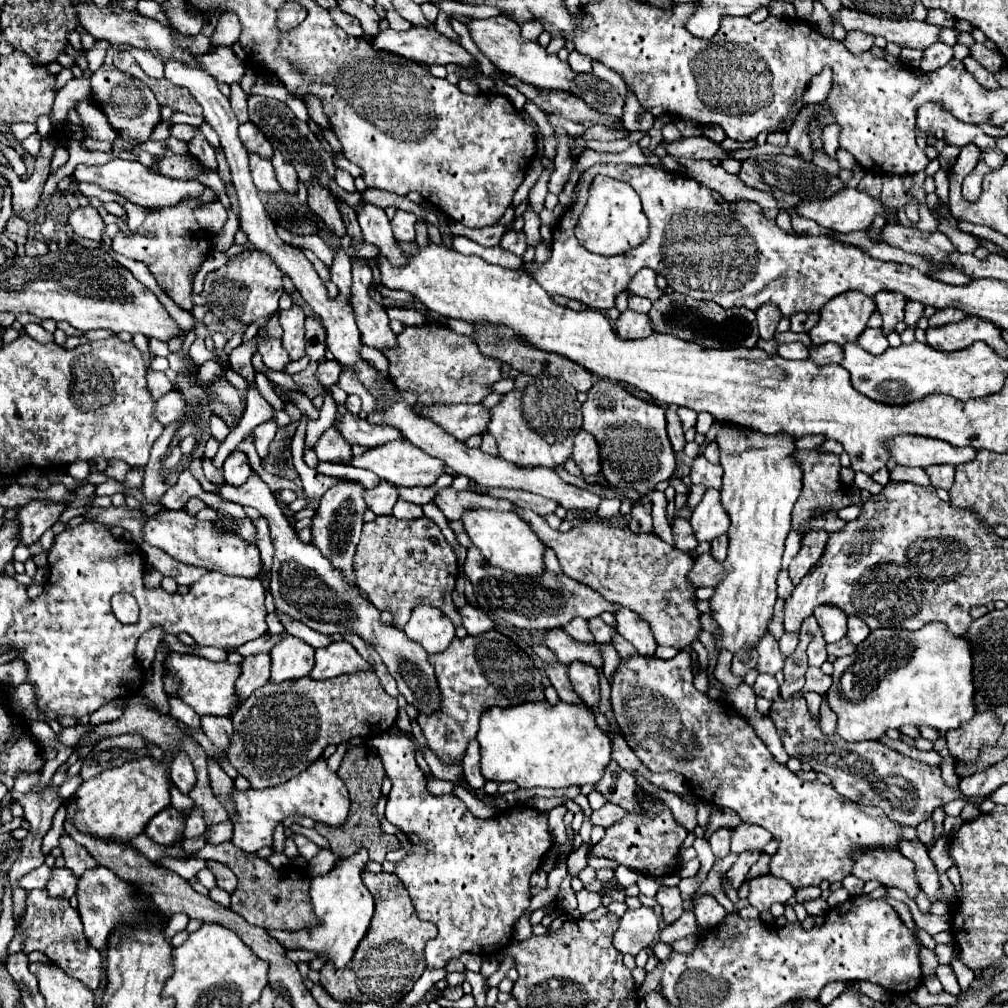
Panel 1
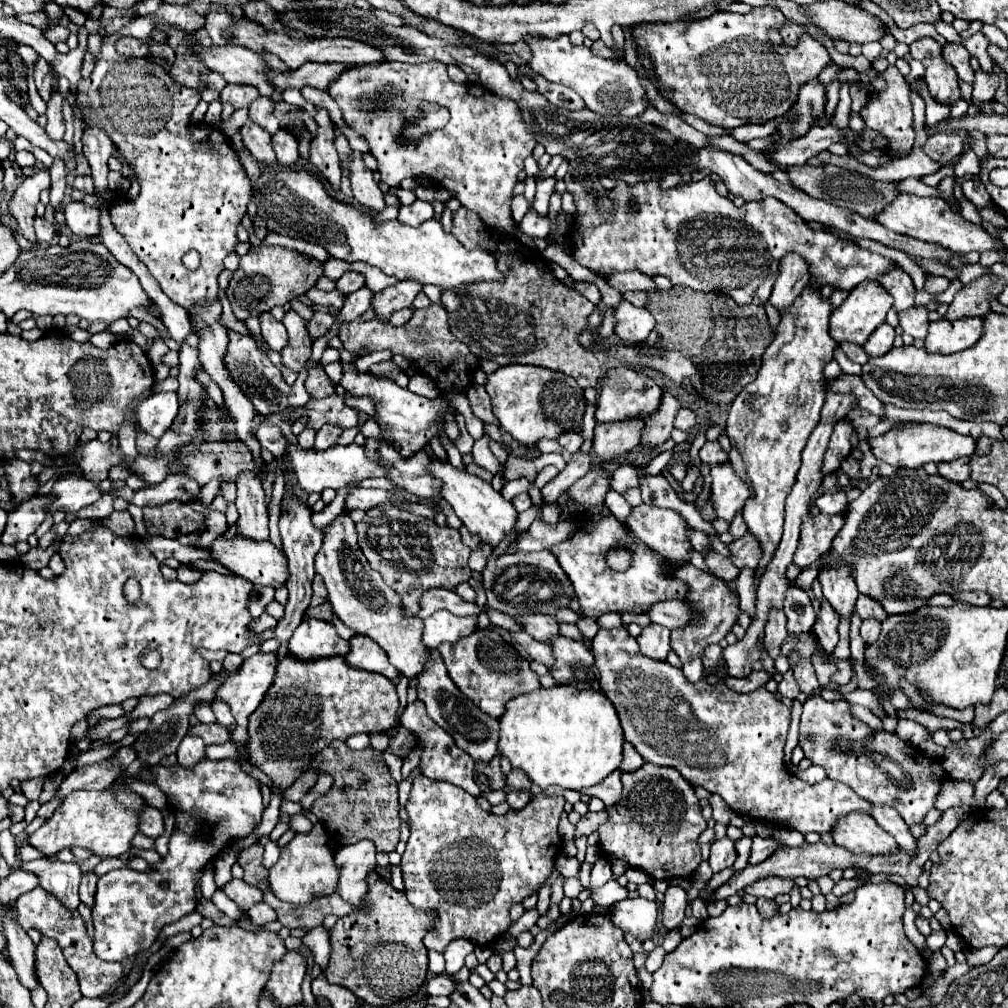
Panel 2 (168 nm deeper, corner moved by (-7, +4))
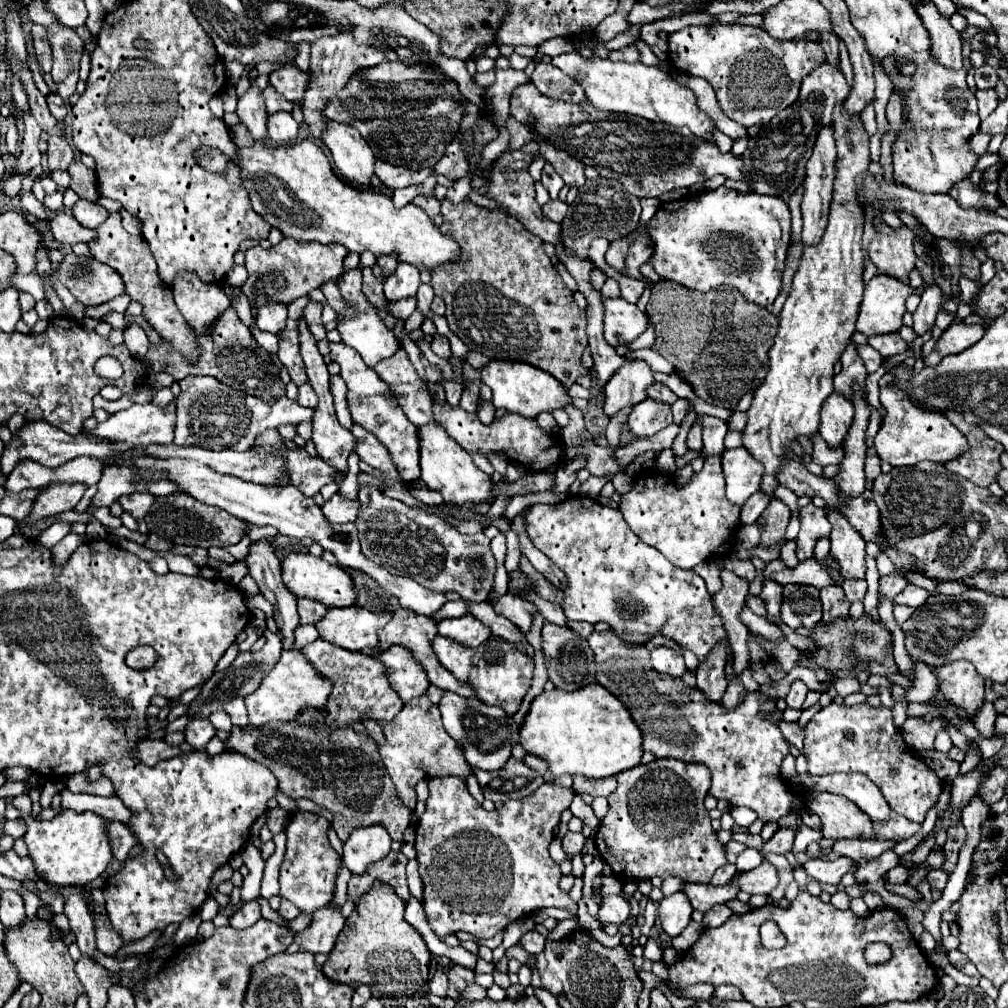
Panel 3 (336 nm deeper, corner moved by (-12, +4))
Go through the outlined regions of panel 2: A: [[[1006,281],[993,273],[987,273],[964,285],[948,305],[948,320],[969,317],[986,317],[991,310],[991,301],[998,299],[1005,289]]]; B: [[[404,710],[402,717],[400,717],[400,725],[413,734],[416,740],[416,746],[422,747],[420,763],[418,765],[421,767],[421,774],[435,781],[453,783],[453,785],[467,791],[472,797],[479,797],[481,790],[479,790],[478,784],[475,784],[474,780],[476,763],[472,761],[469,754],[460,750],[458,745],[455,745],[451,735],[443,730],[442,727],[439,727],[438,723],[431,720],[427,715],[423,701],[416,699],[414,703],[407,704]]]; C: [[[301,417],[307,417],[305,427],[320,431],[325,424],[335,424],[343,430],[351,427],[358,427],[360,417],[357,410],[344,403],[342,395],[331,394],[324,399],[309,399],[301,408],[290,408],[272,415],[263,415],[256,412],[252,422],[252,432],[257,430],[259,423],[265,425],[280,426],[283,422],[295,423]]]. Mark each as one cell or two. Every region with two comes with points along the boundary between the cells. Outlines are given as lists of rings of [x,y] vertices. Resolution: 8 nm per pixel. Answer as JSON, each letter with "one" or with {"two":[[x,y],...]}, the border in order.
{"A":"one","B":"one","C":"one"}

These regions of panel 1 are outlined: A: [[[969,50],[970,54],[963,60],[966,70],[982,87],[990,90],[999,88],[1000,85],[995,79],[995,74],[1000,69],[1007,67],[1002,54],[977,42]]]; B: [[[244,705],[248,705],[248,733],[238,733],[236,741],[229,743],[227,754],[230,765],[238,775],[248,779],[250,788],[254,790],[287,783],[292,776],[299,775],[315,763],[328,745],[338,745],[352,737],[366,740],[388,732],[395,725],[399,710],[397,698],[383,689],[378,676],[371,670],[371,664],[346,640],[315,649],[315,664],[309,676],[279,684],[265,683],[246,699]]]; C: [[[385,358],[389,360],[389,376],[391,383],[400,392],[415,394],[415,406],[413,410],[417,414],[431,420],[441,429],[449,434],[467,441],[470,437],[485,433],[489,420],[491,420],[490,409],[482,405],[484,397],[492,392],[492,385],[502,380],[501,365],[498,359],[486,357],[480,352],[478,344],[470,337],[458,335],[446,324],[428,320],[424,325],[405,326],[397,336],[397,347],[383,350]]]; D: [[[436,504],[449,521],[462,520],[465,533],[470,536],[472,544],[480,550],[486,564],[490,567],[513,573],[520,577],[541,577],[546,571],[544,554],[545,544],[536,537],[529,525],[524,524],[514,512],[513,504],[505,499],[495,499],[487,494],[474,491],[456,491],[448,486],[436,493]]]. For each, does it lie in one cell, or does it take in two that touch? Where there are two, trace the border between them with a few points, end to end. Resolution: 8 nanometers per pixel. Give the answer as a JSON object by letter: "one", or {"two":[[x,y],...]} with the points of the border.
{"A":{"two":[[970,53],[982,65],[994,74]]},"B":{"two":[[370,670],[358,669],[322,679],[314,679],[309,675]]},"C":{"two":[[481,402],[448,405],[415,406]]},"D":{"two":[[511,508],[509,511],[501,511],[477,507],[466,511],[461,518]]}}

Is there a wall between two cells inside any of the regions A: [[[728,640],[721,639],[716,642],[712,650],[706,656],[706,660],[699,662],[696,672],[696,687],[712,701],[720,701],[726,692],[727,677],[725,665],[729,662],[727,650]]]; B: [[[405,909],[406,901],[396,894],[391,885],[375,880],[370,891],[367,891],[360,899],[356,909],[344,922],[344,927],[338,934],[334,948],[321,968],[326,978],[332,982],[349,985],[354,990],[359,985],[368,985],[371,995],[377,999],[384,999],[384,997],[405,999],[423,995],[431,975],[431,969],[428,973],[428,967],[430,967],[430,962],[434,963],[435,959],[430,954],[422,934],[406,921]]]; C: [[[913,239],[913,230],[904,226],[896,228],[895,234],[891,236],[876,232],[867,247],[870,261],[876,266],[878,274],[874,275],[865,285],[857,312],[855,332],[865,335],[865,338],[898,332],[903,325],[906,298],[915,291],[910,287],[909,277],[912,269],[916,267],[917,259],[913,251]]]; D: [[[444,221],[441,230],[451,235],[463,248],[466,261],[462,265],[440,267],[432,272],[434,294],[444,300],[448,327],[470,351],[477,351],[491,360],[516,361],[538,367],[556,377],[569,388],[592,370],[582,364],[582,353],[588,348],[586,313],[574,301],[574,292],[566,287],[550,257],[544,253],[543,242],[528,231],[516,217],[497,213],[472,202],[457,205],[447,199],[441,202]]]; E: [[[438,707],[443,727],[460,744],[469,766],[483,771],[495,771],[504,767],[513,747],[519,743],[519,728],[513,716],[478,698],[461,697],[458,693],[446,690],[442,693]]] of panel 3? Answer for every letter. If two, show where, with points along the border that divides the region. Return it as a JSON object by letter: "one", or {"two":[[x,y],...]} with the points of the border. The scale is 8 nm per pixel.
{"A":"one","B":"one","C":{"two":[[878,274],[887,274],[895,277],[909,286]]},"D":"one","E":"one"}

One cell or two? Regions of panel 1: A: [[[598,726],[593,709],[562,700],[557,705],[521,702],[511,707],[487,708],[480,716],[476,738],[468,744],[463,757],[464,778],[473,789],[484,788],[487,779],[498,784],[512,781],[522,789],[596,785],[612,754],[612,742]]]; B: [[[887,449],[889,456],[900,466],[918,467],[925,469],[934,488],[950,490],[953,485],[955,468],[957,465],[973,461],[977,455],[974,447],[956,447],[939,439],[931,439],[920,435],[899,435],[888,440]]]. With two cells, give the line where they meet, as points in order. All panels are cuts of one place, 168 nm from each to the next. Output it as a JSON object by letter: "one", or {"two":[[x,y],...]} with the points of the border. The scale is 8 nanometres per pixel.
{"A":{"two":[[476,738],[479,747],[480,771],[485,780]]},"B":{"two":[[955,467],[951,464],[931,464],[924,468]]}}

